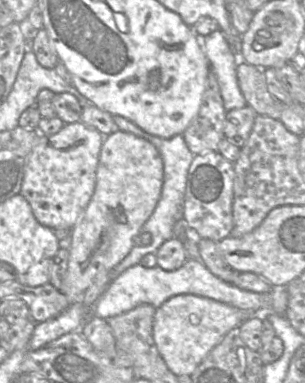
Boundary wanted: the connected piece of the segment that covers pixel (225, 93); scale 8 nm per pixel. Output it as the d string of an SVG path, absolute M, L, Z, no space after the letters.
M220 30L200 38L210 69L218 81L224 109L240 109L247 105L237 78L238 55L229 45Z

